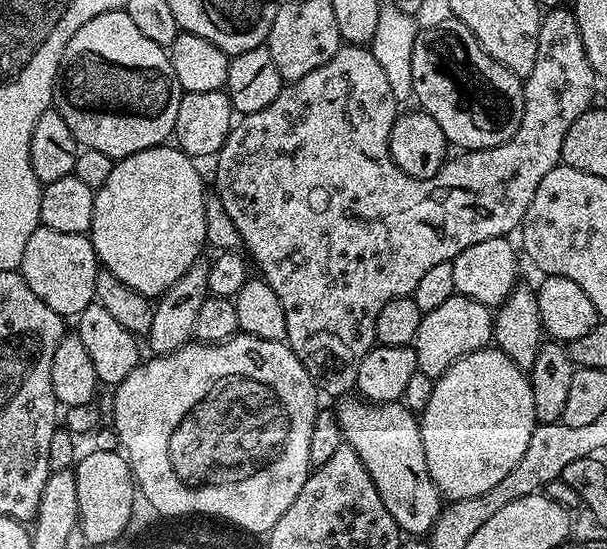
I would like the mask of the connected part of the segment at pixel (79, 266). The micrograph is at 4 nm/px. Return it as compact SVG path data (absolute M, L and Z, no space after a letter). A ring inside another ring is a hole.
M44 226L30 235L20 268L30 289L51 310L63 317L79 316L86 306L93 304L99 270L96 252L87 234L54 231Z

